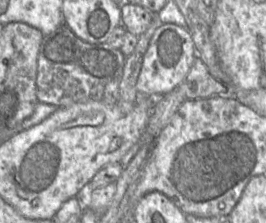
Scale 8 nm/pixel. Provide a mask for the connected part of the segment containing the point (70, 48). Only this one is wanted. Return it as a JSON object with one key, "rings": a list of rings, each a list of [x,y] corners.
{"rings":[[[62,24],[54,32],[43,37],[39,54],[36,79],[36,95],[40,103],[58,107],[85,102],[90,99],[94,85],[119,80],[122,77],[126,56],[120,49],[108,43],[88,43],[78,38]]]}

